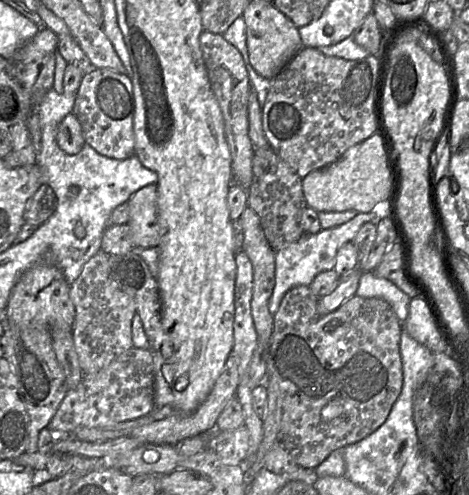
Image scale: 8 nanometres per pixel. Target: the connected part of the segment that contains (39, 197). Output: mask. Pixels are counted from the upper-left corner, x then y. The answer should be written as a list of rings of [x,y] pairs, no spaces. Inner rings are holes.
[[[42,184],[28,200],[23,214],[24,224],[35,230],[47,221],[57,207],[57,197],[48,184]]]

